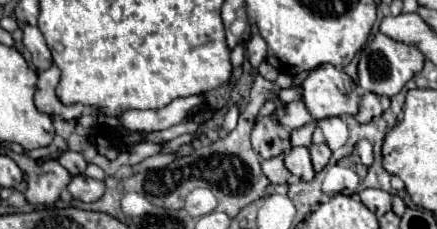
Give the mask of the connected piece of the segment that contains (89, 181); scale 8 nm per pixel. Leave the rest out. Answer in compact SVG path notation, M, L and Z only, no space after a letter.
M73 176L67 190L77 200L95 202L95 200L99 200L103 196L105 184L101 180L93 180L93 178L87 178L87 176Z

